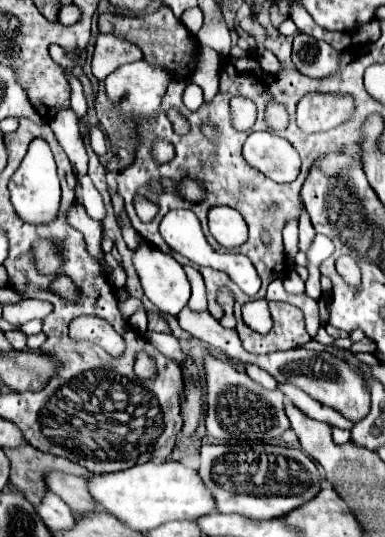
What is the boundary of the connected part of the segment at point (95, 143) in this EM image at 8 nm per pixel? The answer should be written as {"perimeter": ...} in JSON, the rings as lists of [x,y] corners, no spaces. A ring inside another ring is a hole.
{"perimeter":[[[92,126],[89,137],[94,152],[97,155],[104,156],[107,153],[106,138],[98,126]]]}

